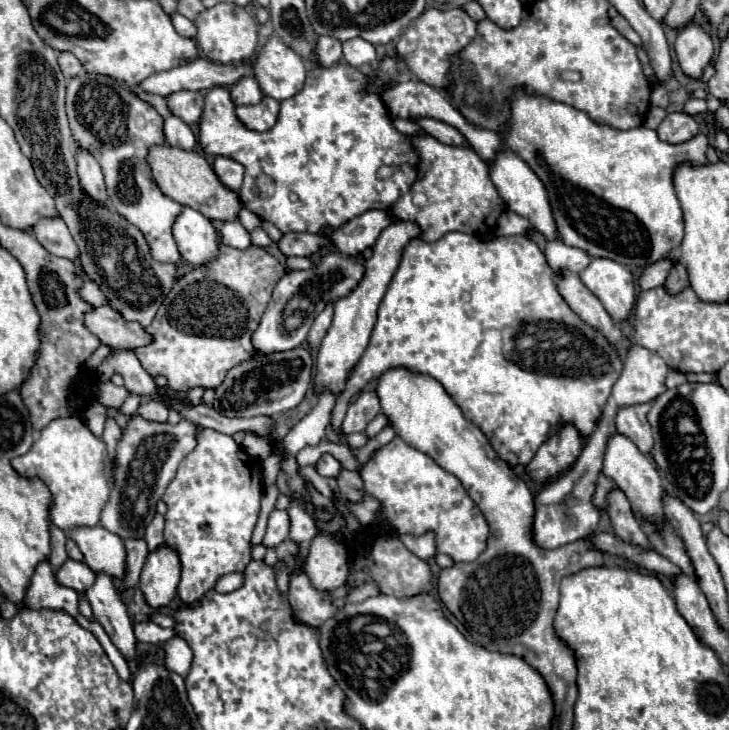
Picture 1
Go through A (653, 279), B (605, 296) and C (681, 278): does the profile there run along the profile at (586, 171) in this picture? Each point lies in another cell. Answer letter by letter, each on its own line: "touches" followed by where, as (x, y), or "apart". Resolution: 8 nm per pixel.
A: touches (652, 263)
B: touches (612, 259)
C: touches (669, 252)

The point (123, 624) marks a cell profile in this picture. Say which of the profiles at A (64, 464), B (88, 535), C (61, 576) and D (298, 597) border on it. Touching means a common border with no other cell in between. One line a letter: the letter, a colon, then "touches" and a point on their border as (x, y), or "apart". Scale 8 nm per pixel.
A: apart
B: touches (104, 572)
C: touches (91, 584)
D: apart

